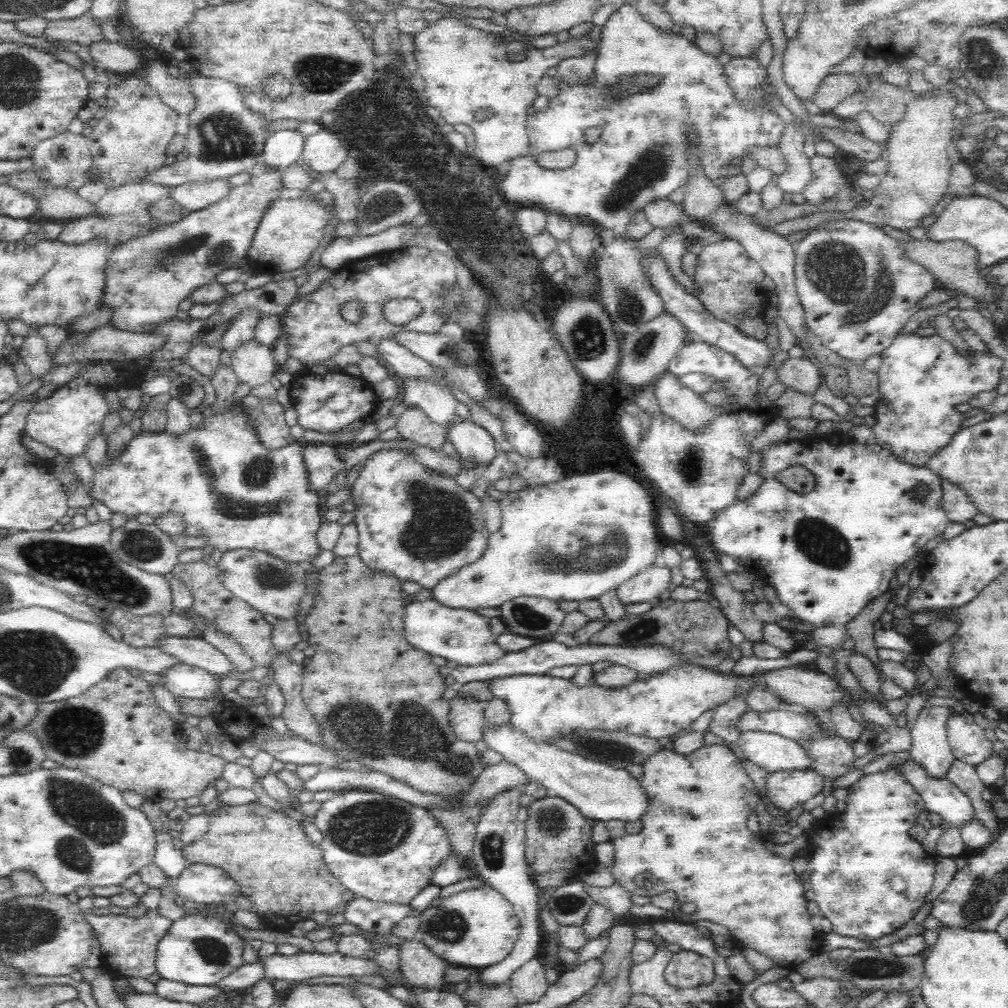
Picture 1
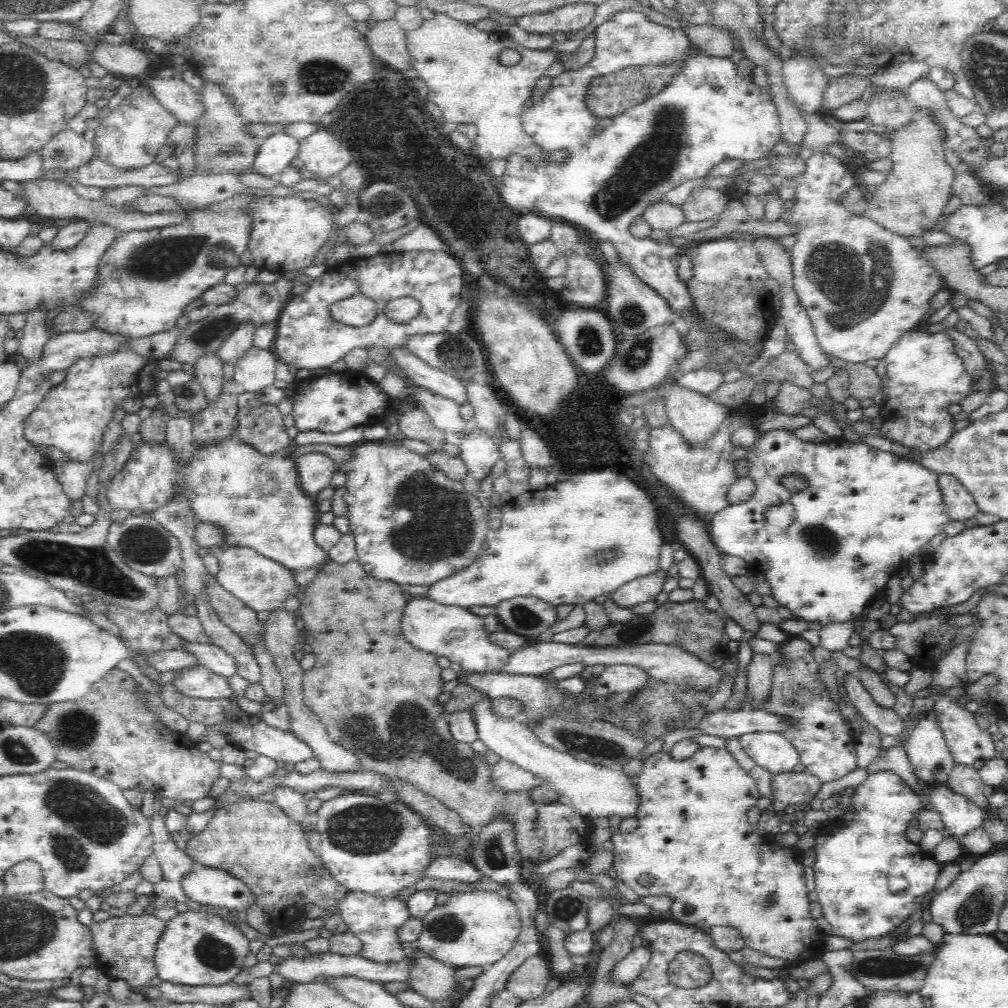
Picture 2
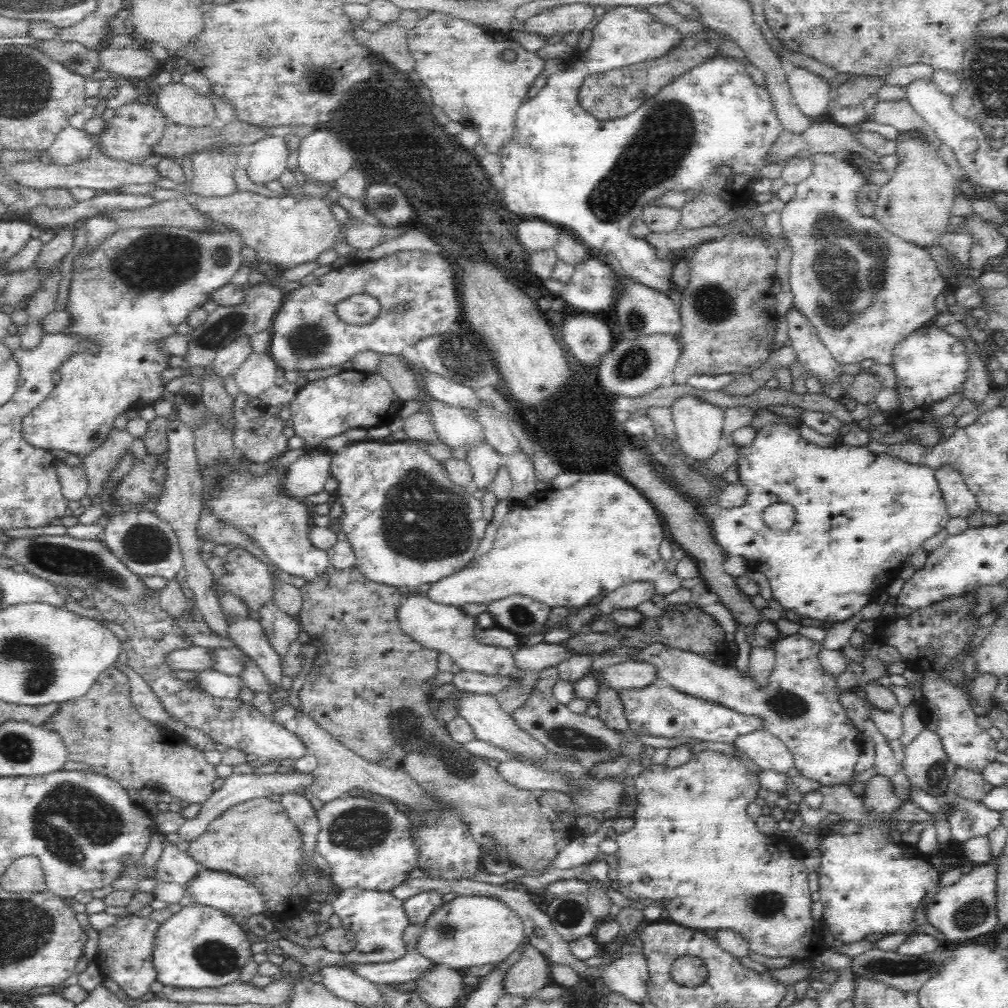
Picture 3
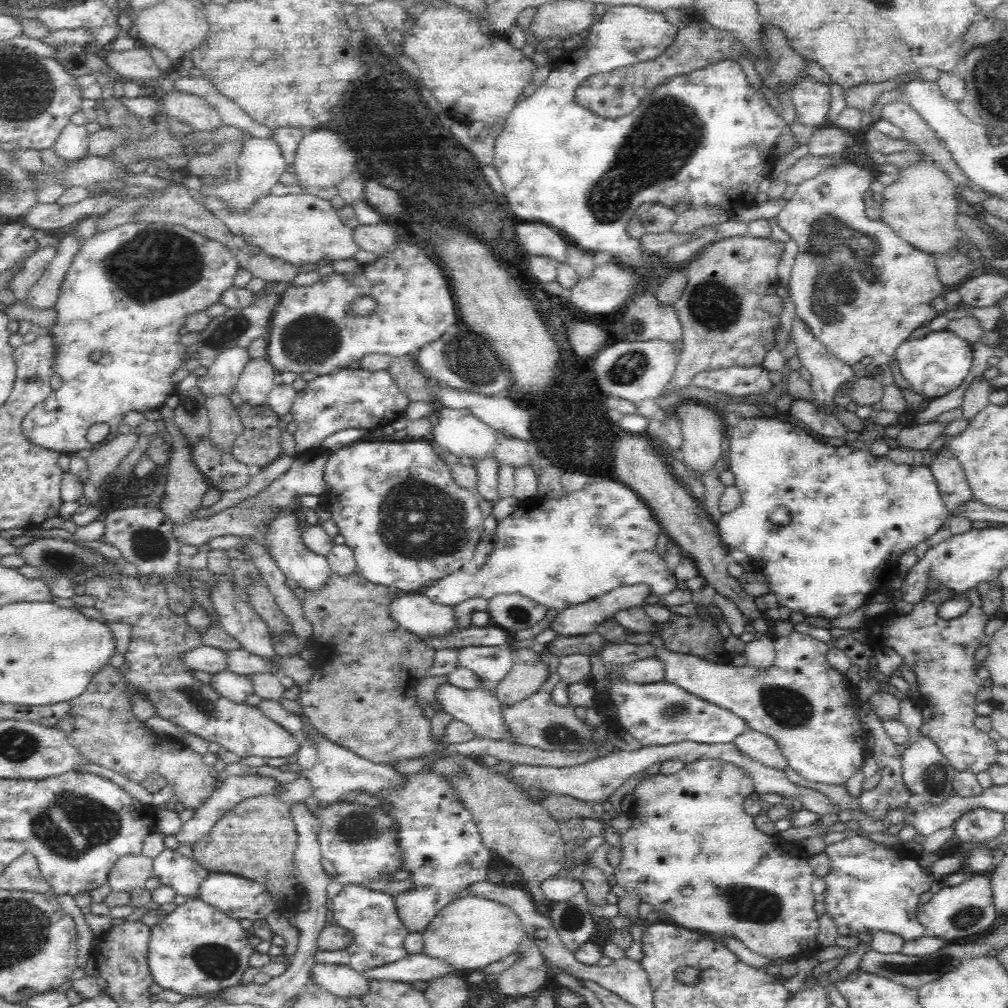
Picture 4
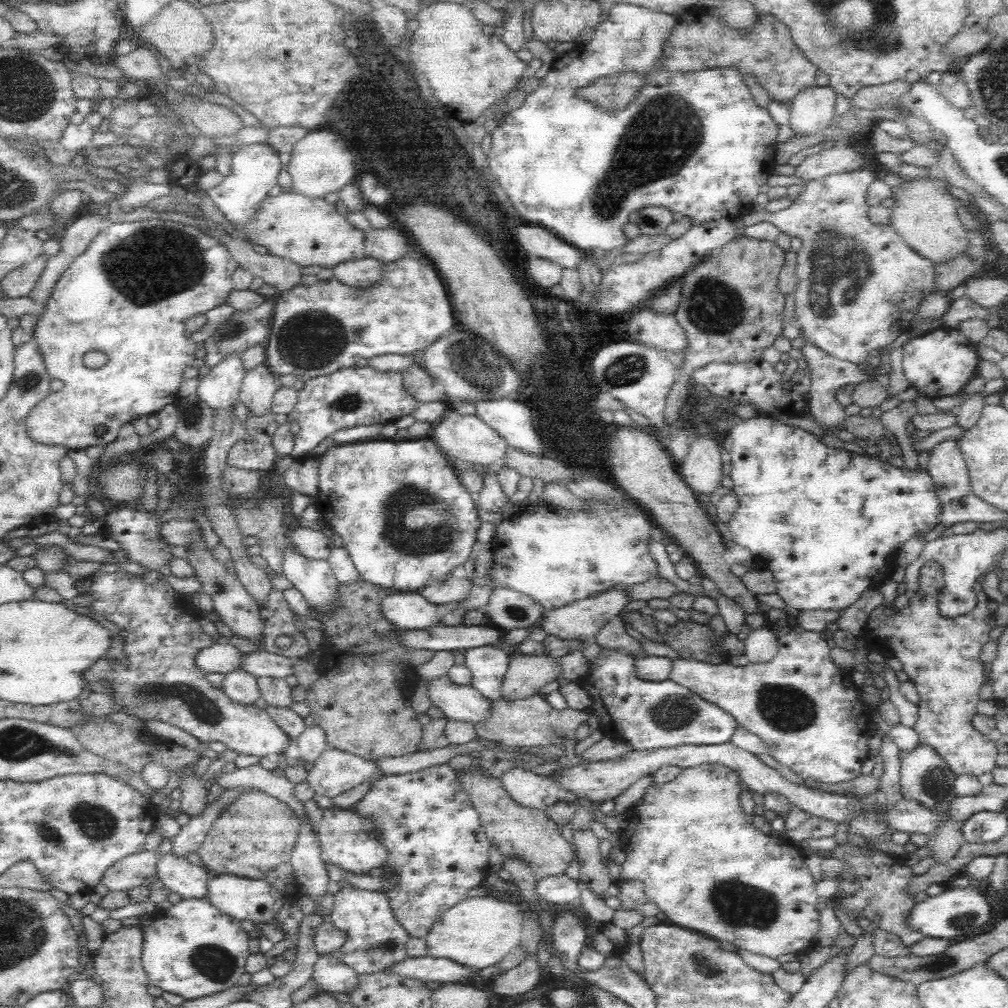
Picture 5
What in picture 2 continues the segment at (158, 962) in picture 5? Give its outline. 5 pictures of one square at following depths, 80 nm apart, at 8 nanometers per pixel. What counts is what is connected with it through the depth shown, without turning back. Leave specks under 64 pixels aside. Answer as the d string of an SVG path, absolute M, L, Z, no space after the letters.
M180 910L173 919L167 921L166 928L157 942L155 952L155 970L158 978L164 982L185 984L186 986L220 986L230 983L243 968L246 955L249 953L249 940L234 923L225 921L210 912Z

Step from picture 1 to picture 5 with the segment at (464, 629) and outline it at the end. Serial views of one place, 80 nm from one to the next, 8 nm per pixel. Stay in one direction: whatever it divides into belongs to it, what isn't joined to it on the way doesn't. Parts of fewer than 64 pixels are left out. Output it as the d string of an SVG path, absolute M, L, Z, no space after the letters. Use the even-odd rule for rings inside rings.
M392 590L392 594L382 601L381 608L386 619L404 630L424 630L448 624L446 617L438 616L438 605L416 592ZM492 645L465 649L459 661L472 673L471 687L482 696L500 699L500 686L509 667L512 650L502 650Z

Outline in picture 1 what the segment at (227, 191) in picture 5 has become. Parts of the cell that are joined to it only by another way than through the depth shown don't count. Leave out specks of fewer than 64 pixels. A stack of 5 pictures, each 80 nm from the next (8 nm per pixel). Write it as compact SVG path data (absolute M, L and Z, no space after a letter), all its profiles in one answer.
M276 130L264 143L259 165L285 169L302 157L306 137L298 130Z

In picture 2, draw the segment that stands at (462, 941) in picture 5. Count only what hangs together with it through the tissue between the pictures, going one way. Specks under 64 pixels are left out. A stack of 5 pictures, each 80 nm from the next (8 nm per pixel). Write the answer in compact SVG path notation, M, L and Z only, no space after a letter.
M474 890L474 892L454 892L445 904L432 908L421 919L423 922L422 932L420 932L418 940L410 946L418 949L418 951L424 951L426 955L430 955L435 960L454 969L480 966L486 970L498 963L506 957L506 954L509 954L522 928L516 905L504 894L494 890L488 892L478 890Z

